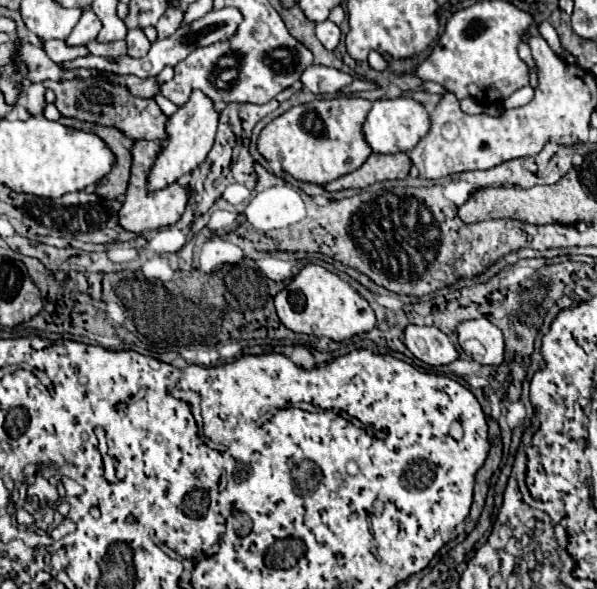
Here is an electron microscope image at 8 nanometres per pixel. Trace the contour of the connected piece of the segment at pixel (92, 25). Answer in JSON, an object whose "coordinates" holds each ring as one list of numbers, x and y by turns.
{"coordinates":[[84,10,82,18,74,26,72,34,64,42,68,46,84,46,84,44,88,44,90,40,94,40,98,36,100,28,102,28,102,22,98,20,98,16,92,10]]}

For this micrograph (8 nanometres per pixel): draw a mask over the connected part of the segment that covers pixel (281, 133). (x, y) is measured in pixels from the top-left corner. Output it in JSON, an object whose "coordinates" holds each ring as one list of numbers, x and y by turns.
{"coordinates":[[364,98,314,100,300,104,274,118,258,136,258,152,268,162,280,162,282,170,296,180,324,186,344,174,358,170,372,154,362,136,362,124,372,108]]}

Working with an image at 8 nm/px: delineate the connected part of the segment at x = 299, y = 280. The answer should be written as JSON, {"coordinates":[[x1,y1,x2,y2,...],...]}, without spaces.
{"coordinates":[[316,264,304,266,300,274,292,282,288,282,282,292,276,294,274,304,280,322,288,330,298,334,310,334,316,338,326,336,334,342,348,340,362,332,370,332,376,324,374,310,370,308,370,304,356,290,352,290,350,284]]}

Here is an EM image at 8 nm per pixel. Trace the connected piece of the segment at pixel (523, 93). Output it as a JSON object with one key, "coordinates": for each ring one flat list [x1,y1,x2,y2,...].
{"coordinates":[[524,86,524,88,516,90,516,92,506,100,506,102,502,102,502,106,504,106,504,108,518,108,518,106,528,104,528,102,532,100,532,96,534,96,532,86]]}

